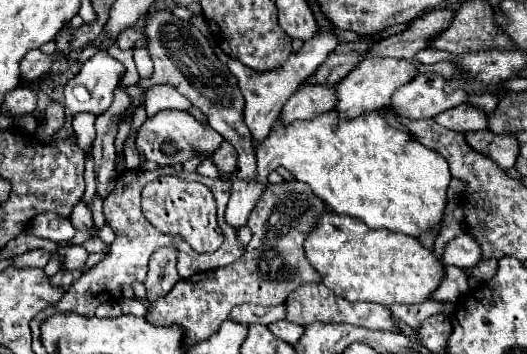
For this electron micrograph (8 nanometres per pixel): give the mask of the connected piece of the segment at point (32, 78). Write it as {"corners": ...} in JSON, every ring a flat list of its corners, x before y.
{"corners":[[30,50,30,54,26,54,26,58,22,58,20,78,26,82,36,82,38,78,42,78,50,70,50,64,56,58,62,58,62,52,48,56,48,54,42,54,40,50]]}

